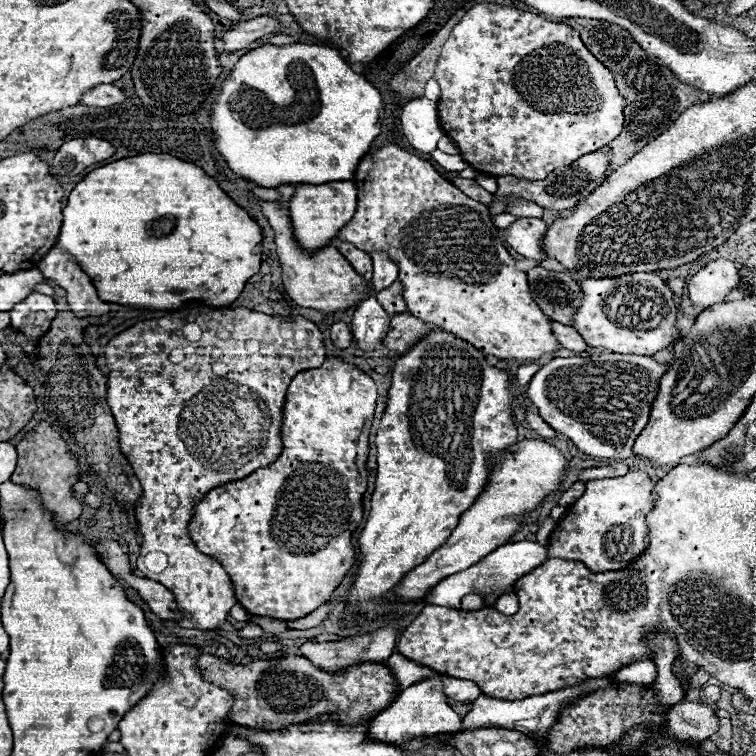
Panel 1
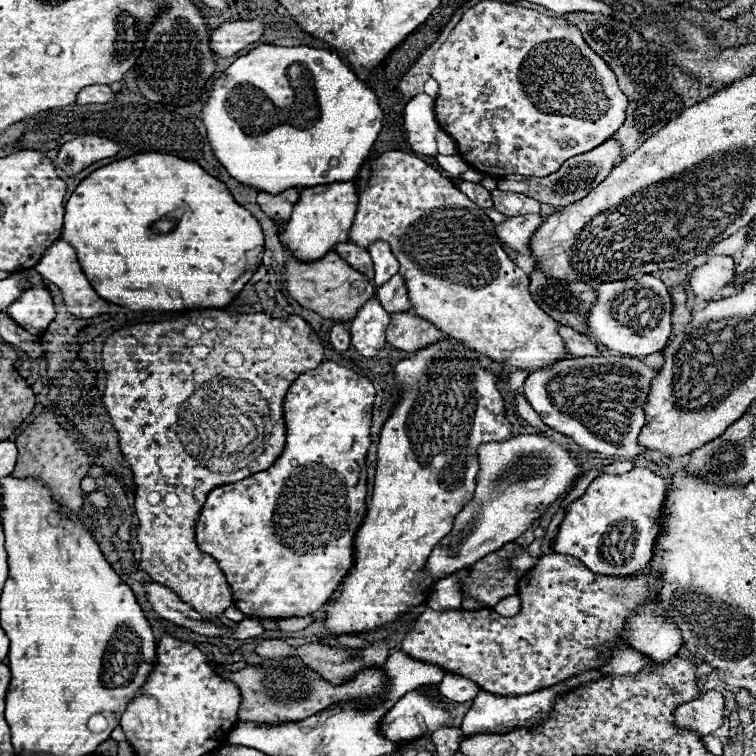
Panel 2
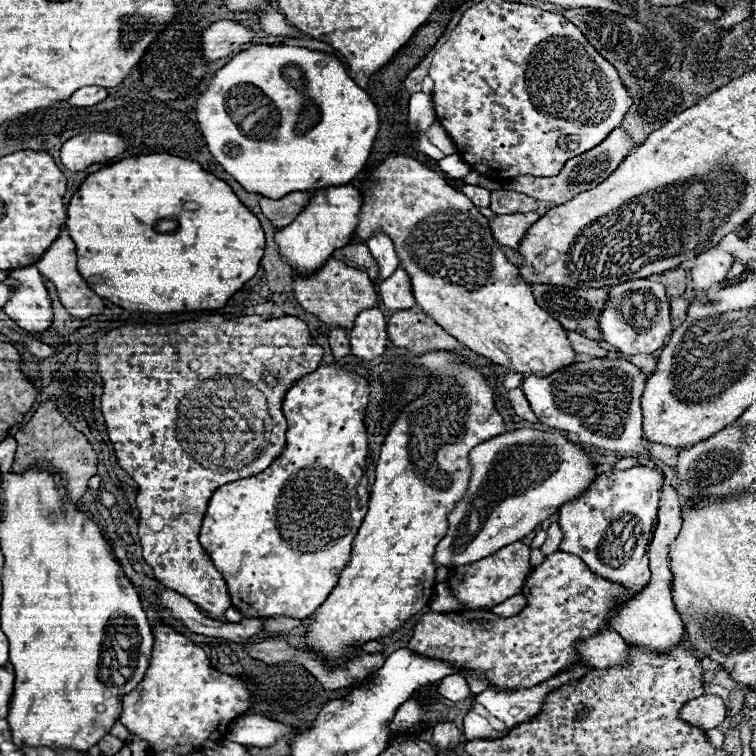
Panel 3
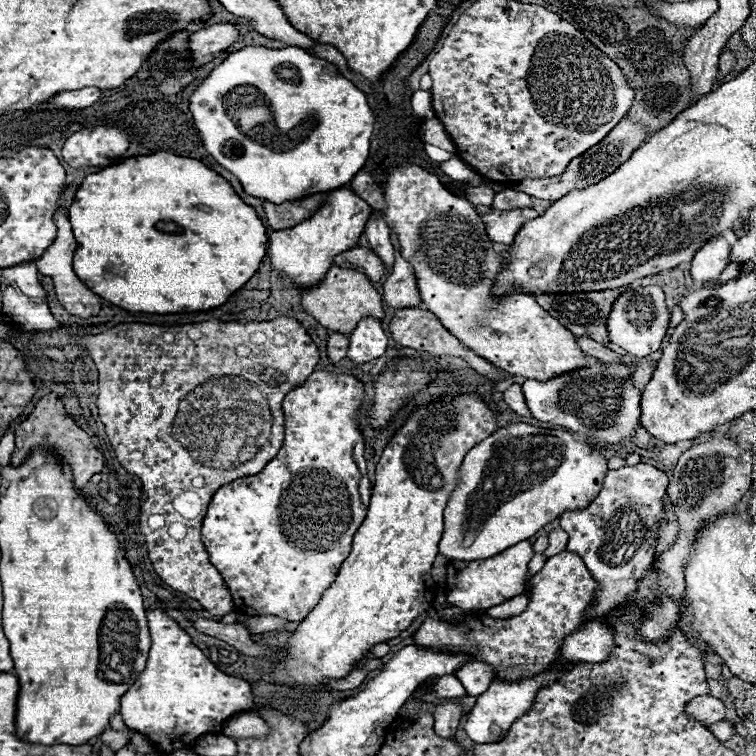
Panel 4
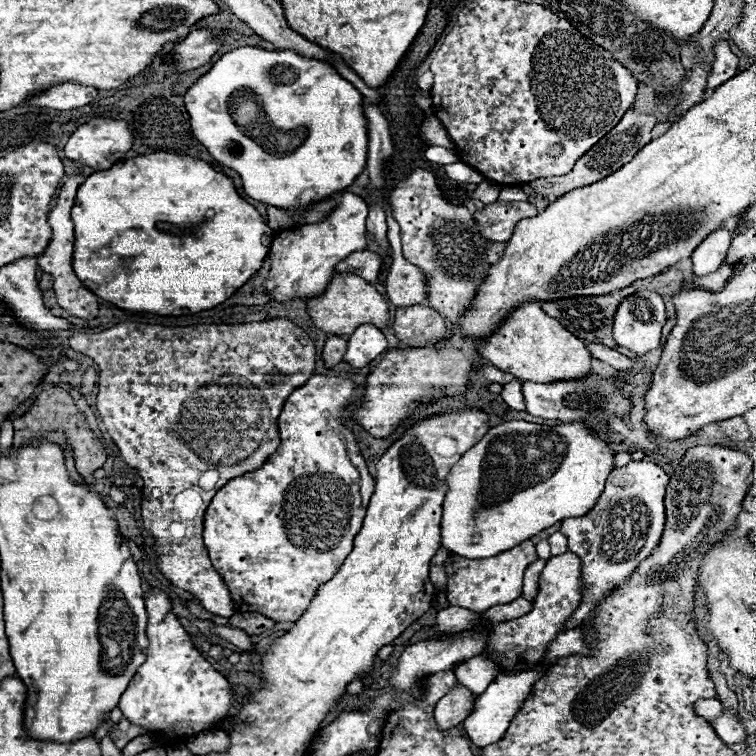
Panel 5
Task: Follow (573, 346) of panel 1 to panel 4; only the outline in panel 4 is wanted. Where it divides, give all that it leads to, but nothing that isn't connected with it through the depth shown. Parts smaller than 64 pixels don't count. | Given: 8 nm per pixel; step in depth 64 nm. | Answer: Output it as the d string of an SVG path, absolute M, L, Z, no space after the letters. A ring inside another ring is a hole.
M576 336L576 342L578 342L578 346L580 346L580 350L582 350L584 354L594 356L594 358L598 358L600 362L608 362L608 364L612 364L612 362L622 362L616 352L608 350L606 346L602 346L602 344L598 344L598 342L590 340L590 338Z

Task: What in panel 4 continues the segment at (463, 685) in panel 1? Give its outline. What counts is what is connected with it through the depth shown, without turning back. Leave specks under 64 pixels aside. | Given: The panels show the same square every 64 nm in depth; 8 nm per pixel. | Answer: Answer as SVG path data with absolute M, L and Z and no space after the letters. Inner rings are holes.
M452 674L452 676L444 676L444 678L438 678L436 684L434 684L434 690L440 698L456 698L466 694L462 682Z

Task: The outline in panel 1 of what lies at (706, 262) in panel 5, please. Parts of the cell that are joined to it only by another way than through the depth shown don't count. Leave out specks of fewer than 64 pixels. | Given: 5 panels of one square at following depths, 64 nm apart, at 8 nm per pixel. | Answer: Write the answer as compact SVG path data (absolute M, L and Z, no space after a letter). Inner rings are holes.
M714 260L696 272L688 284L690 300L694 306L706 310L714 304L724 304L730 290L740 286L736 264L730 260Z

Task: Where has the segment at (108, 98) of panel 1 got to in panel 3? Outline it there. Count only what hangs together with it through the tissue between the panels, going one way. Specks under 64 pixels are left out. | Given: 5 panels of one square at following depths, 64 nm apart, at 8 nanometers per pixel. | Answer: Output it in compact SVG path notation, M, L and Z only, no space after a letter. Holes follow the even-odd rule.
M84 86L76 90L76 94L72 94L68 102L72 102L72 106L92 106L96 102L102 102L106 96L108 96L108 90L102 86Z

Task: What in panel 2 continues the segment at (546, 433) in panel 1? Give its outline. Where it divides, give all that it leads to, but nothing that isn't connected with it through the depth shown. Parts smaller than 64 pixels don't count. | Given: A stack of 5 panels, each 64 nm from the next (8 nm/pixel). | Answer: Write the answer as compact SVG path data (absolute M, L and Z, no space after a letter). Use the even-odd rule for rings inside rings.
M516 396L516 404L518 404L518 412L520 412L520 416L530 424L530 426L534 426L534 428L538 428L540 432L546 432L546 430L550 430L542 420L540 420L540 416L532 410L532 406L528 404L528 400L524 398L524 396Z

